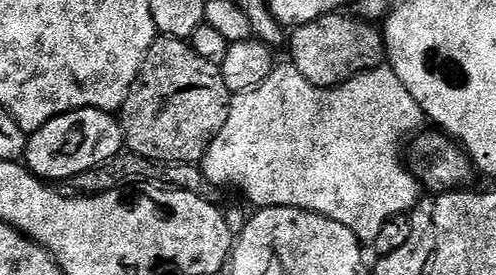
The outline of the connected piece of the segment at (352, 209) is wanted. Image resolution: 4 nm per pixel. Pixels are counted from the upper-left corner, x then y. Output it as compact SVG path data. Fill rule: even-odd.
M279 63L269 75L269 79L265 79L265 83L261 83L261 87L232 96L229 119L225 119L225 127L221 127L221 131L205 151L201 168L205 179L209 179L209 183L220 187L232 185L233 188L240 189L259 209L293 207L294 209L304 209L310 213L320 213L349 227L349 231L353 231L353 235L357 235L360 242L374 243L377 235L381 235L381 227L385 227L385 223L389 223L389 219L410 214L421 200L421 186L407 168L404 158L401 156L401 149L399 153L399 144L403 140L406 142L420 128L418 125L424 124L424 121L423 108L419 106L413 95L409 95L409 91L405 91L405 83L401 83L401 79L397 79L395 70L390 67L365 71L353 79L349 79L344 85L338 85L335 89L322 89L309 83L309 79L305 79L305 75L301 75L301 71L297 71L295 65Z

